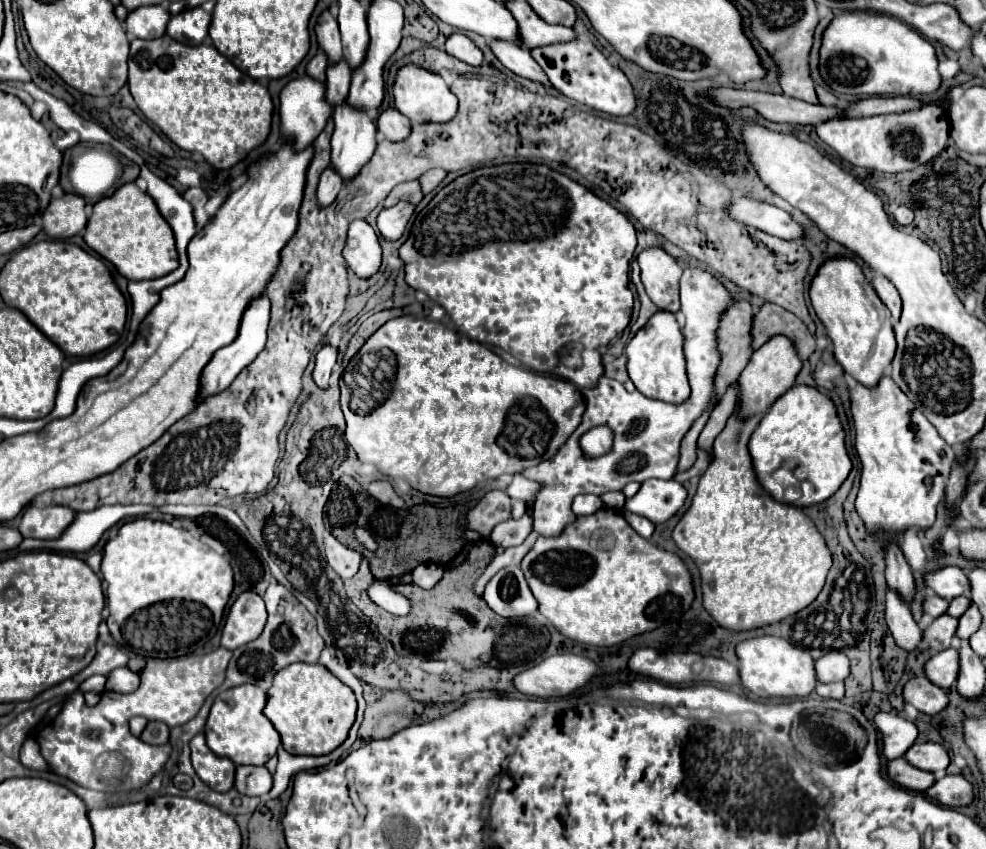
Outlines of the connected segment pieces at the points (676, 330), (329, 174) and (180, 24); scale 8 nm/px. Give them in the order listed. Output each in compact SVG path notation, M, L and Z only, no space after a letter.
M657 311L643 329L637 331L637 335L631 339L627 347L627 369L629 377L635 383L635 387L651 399L661 399L669 403L679 403L689 397L689 383L685 373L685 353L683 353L683 333L675 319L675 313L671 311Z
M329 165L323 175L321 175L321 181L319 181L319 189L317 189L317 199L319 199L319 205L331 205L339 193L339 189L343 187L343 181L339 177L339 173L333 169L333 165Z
M201 7L185 9L171 17L167 25L167 35L185 45L201 45L207 39L207 29L211 25L211 15Z

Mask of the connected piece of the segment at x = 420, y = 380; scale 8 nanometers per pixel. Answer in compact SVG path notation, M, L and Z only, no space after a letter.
M403 315L397 319L387 321L383 327L379 327L367 341L365 345L357 351L357 355L349 361L341 375L341 409L345 413L347 421L347 431L345 431L345 441L355 449L359 461L363 463L373 463L381 467L379 471L389 477L403 477L409 481L409 485L421 493L427 495L437 495L437 497L453 497L457 493L473 489L477 483L495 479L497 475L503 473L521 473L525 467L537 465L543 459L551 459L559 447L565 443L565 439L573 433L573 429L581 423L581 415L585 411L585 401L581 391L559 377L547 377L539 375L535 371L525 371L517 365L511 365L503 361L497 353L493 353L489 347L471 341L467 335L431 319L415 319L411 315Z

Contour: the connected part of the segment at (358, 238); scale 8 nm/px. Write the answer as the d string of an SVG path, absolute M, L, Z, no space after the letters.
M353 221L349 225L347 243L343 249L347 265L363 279L379 271L381 265L381 245L379 237L367 221Z

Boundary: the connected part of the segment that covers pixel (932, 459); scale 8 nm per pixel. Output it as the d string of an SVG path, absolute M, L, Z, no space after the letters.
M885 375L877 389L853 389L851 391L851 413L857 429L855 449L863 463L861 485L855 499L855 509L863 519L867 531L871 535L883 533L903 533L911 527L929 529L933 525L933 515L937 511L939 499L943 499L945 481L949 477L949 469L955 461L955 451L939 437L937 429L927 421L927 417L917 411L917 407L909 401L901 389L893 383L889 375Z

